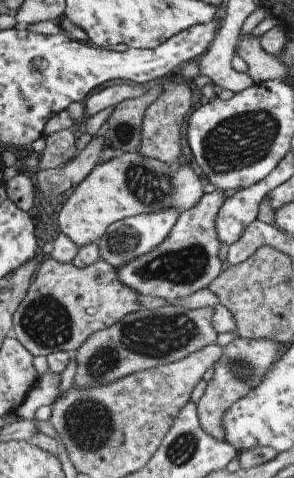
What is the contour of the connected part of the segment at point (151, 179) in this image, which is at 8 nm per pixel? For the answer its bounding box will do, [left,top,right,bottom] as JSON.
[57,152,203,247]

